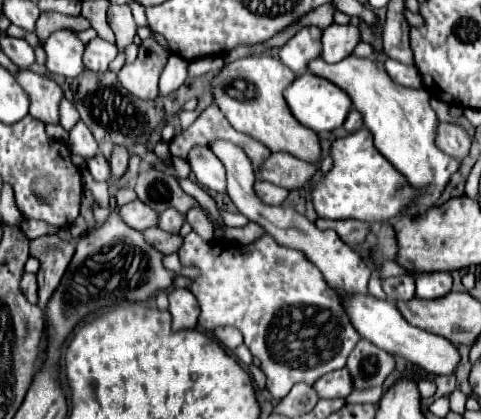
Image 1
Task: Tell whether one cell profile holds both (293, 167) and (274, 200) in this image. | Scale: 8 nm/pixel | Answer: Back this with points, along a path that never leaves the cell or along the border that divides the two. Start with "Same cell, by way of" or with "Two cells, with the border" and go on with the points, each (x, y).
Two cells, with the border (257, 178), (276, 184), (277, 186), (282, 186), (283, 188), (286, 188), (290, 191)

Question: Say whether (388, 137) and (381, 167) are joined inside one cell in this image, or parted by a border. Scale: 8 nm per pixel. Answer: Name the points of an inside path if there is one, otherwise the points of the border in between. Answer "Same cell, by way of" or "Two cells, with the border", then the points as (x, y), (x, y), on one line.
Two cells, with the border (370, 130), (370, 133), (373, 133), (374, 145), (377, 147), (377, 150), (400, 173)

